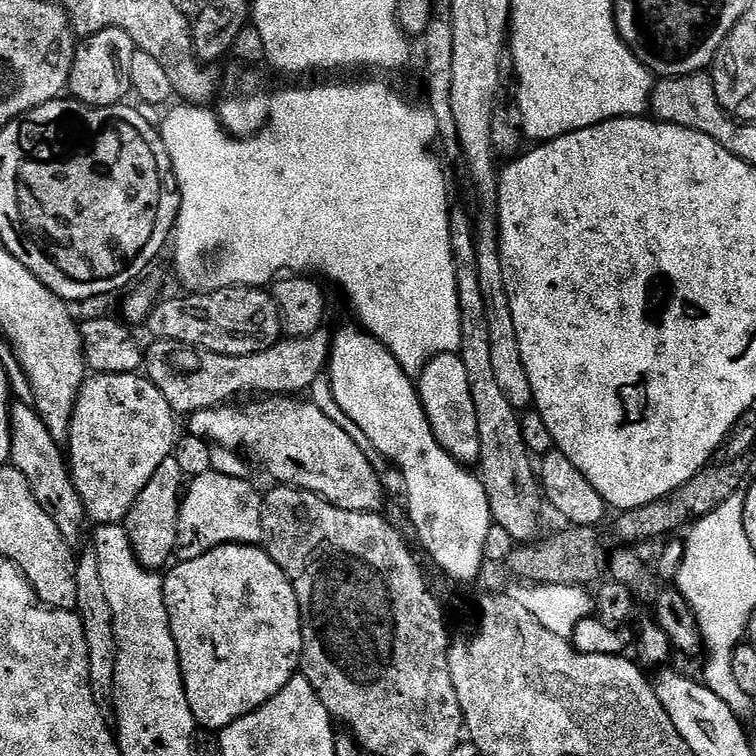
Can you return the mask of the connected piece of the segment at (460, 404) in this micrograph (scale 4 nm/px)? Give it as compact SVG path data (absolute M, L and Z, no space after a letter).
M454 352L435 356L418 373L418 391L426 418L434 430L434 438L459 464L475 465L479 458L478 417L474 410L473 395L462 358Z

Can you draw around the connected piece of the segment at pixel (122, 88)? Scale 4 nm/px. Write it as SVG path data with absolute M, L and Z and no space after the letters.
M107 28L77 43L76 57L70 70L67 91L71 99L95 108L109 108L121 103L130 92L130 58L138 51L126 30Z

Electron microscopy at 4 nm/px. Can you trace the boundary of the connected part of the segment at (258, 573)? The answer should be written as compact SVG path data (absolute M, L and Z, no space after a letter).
M223 544L193 560L180 560L177 565L177 568L169 567L167 569L168 576L166 572L163 577L164 601L170 618L170 630L174 634L174 646L178 650L178 662L186 690L186 702L190 702L192 716L201 729L222 730L234 723L235 720L241 720L255 708L262 707L266 701L274 698L274 694L278 694L278 690L282 690L282 686L286 686L286 682L290 682L292 676L297 675L300 658L304 655L304 639L302 638L304 622L300 619L298 598L294 594L294 586L290 582L290 578L286 578L284 571L268 557L268 553L264 551L263 547L254 544Z

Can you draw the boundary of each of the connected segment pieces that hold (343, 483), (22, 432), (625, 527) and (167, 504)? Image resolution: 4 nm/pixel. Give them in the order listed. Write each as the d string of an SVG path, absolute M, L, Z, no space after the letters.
M304 398L257 400L260 400L257 404L244 404L241 408L221 406L191 413L187 417L187 435L202 436L213 445L239 450L257 465L264 464L265 470L276 479L273 481L304 488L342 510L380 512L383 509L384 484L367 456L369 453L342 426L330 422L316 404Z
M13 403L8 416L11 467L22 470L22 474L26 474L30 482L30 490L34 490L34 498L38 498L38 506L42 506L42 510L50 514L62 538L73 546L79 545L79 540L84 536L86 513L82 498L72 481L66 452L61 441L55 440L50 434L50 430L44 425L42 418L31 403Z
M746 456L735 457L733 460L727 461L728 464L720 466L709 464L670 495L647 503L646 506L636 507L634 510L621 513L616 522L616 534L621 539L620 542L630 546L639 544L638 542L652 540L684 523L687 525L689 516L692 516L690 519L697 520L706 513L713 512L722 502L732 497L745 485L746 476L752 468L748 459L750 458Z
M175 458L164 460L162 466L158 466L154 478L146 482L142 494L138 494L134 506L128 511L128 519L123 521L136 561L144 568L160 570L169 563L168 559L173 559L176 551L176 527L180 517L182 485L185 480L182 470L178 470L178 462Z

